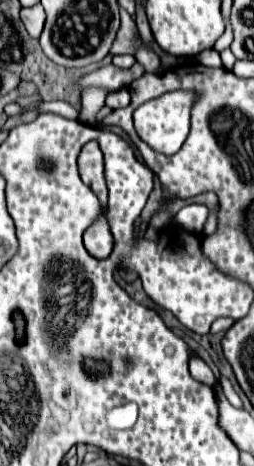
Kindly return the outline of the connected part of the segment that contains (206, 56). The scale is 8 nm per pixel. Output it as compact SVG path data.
M214 49L202 51L202 53L198 55L198 61L200 61L202 65L206 65L206 67L222 67L220 55L218 55L218 51L214 51Z

